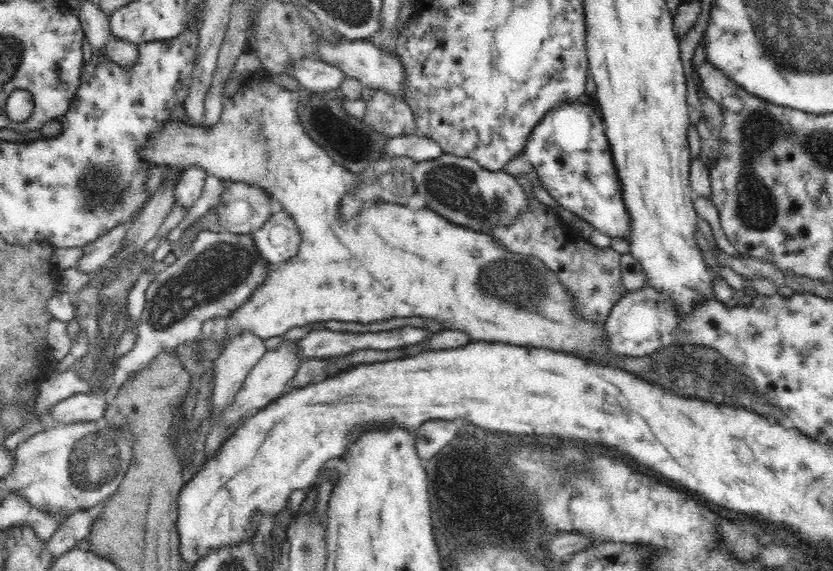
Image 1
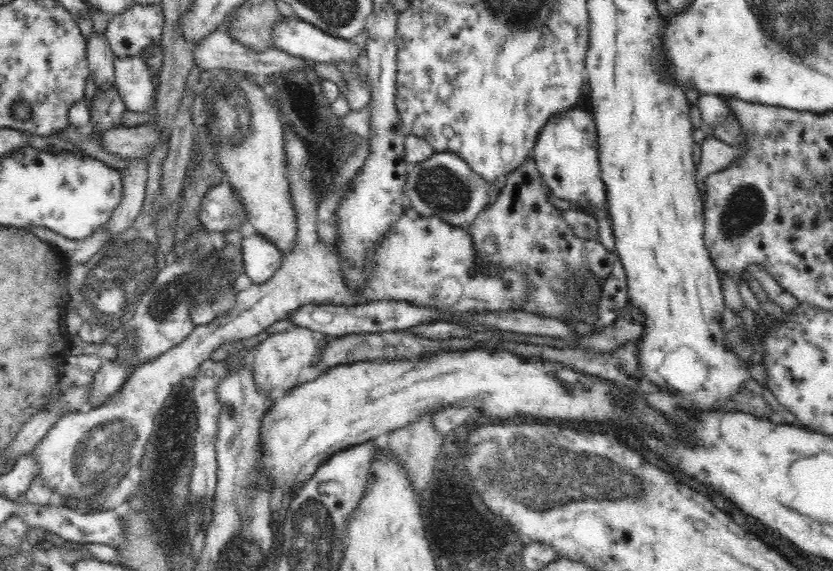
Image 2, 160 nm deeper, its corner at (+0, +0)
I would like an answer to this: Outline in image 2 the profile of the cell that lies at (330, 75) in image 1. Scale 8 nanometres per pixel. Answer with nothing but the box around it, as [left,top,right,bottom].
[193,6,314,83]

